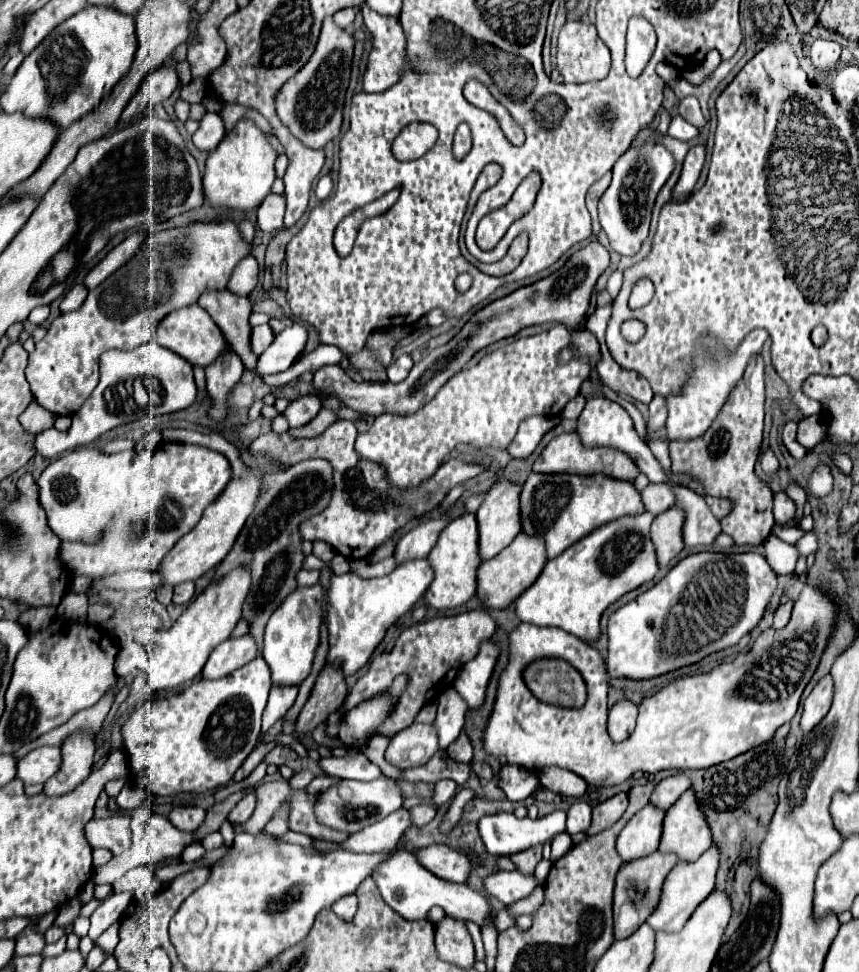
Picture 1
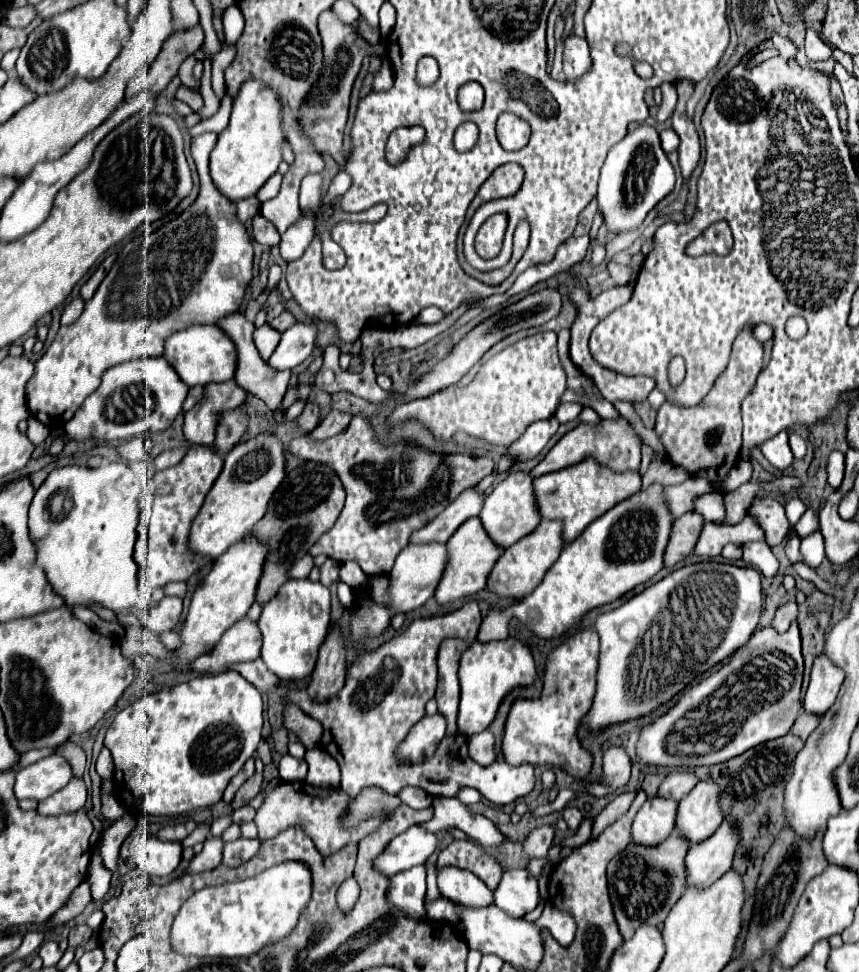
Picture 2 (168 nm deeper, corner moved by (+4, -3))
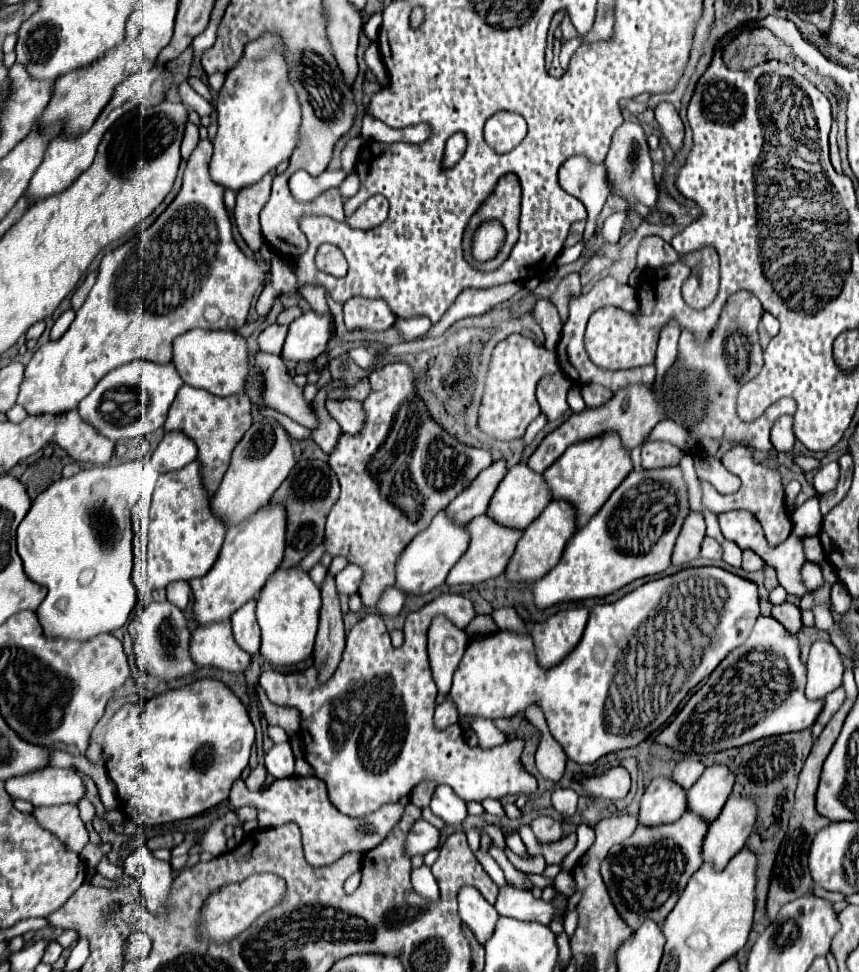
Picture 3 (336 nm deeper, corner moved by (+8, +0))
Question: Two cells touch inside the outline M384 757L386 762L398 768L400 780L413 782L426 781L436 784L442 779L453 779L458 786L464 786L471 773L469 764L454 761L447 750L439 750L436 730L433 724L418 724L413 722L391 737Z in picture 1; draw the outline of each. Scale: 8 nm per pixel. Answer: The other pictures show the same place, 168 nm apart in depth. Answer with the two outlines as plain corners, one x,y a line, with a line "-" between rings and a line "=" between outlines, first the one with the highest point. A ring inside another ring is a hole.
413,722
391,737
384,757
394,768
404,770
424,765
437,751
439,745
433,724
=
447,750
437,751
424,765
399,770
400,780
436,784
437,781
450,778
458,786
465,785
470,773
470,765
454,761

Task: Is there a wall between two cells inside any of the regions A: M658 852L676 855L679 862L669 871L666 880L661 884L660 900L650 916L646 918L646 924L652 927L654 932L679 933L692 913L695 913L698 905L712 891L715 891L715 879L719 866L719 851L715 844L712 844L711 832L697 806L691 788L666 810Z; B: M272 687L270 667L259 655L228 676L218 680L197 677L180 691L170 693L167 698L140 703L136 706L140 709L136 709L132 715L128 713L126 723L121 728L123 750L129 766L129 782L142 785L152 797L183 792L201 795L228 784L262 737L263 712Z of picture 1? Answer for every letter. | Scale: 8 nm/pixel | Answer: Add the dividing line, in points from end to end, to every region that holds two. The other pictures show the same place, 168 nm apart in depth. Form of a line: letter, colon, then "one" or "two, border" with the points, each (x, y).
A: two, border (712, 845), (694, 860), (679, 862)
B: one

